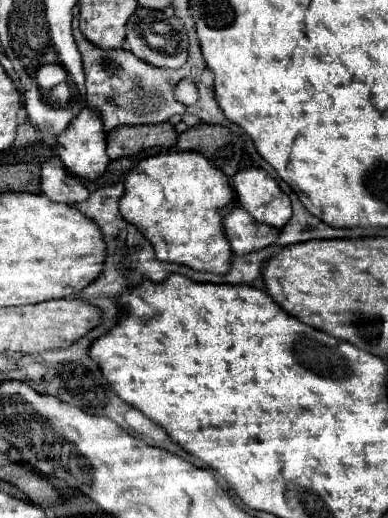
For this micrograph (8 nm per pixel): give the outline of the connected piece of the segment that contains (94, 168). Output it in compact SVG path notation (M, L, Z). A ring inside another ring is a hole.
M81 107L81 113L69 123L69 127L57 135L57 155L65 163L65 167L83 177L83 179L97 179L105 173L109 157L107 157L107 133L103 129L103 119L97 109Z

